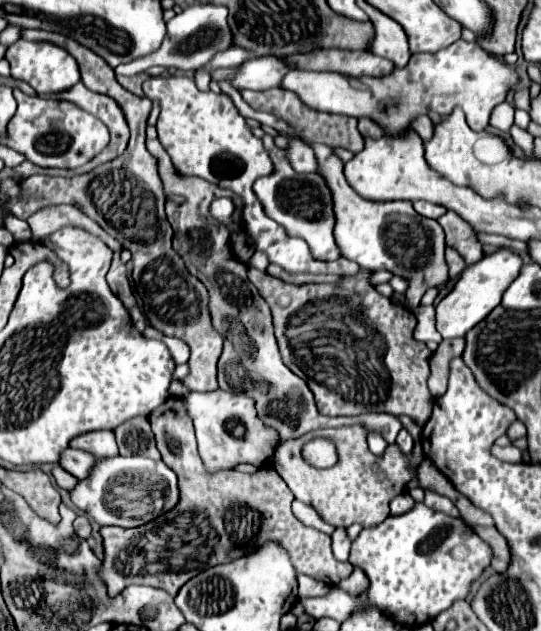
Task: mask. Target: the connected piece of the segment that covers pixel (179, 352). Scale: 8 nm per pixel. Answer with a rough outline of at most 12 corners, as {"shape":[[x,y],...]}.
{"shape":[[152,326],[143,335],[168,346],[176,364],[188,362],[190,348],[183,340],[165,336]]}

